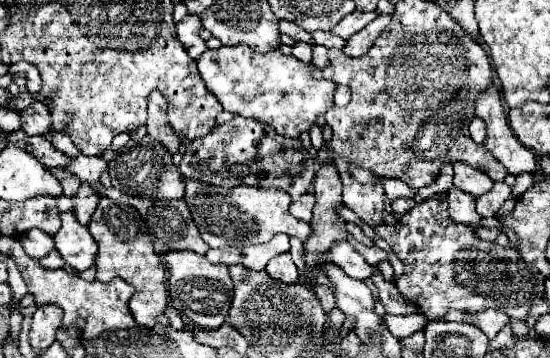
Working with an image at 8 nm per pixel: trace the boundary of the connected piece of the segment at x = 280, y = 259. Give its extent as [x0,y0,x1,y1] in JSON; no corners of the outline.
[266,252,298,284]

